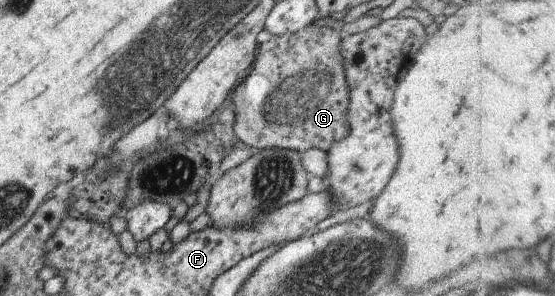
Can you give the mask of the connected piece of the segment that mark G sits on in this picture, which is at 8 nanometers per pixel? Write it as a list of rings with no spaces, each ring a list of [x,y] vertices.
[[[310,23],[306,29],[300,29],[296,33],[270,37],[265,43],[259,44],[252,72],[244,83],[236,85],[234,89],[232,101],[236,111],[227,119],[232,124],[234,115],[236,121],[232,127],[243,144],[258,150],[290,149],[302,154],[310,148],[318,148],[326,153],[334,141],[338,143],[340,139],[348,137],[350,123],[346,119],[346,111],[350,99],[348,99],[348,81],[342,65],[344,59],[340,55],[343,35],[332,27],[316,24]]]

